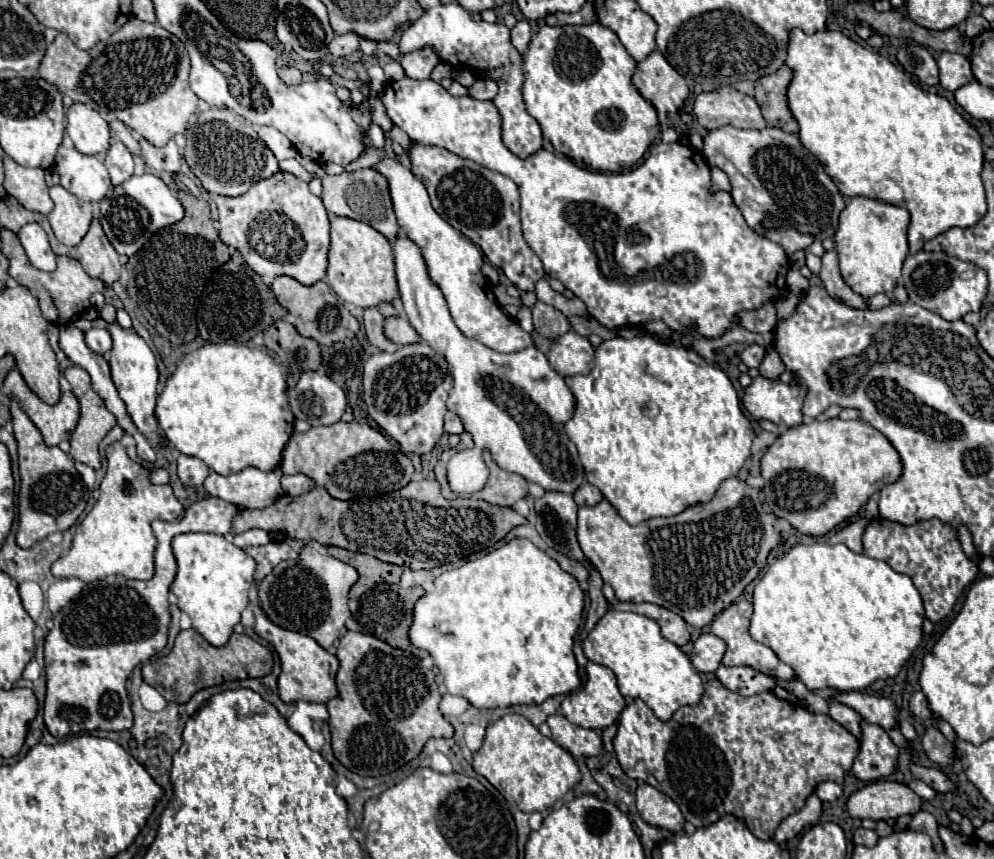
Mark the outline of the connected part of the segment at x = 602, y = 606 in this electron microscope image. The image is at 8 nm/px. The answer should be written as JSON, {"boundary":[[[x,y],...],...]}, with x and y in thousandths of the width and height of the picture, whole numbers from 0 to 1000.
{"boundary":[[[591,658],[591,665],[593,665],[593,695],[595,695],[595,709],[591,714],[591,723],[589,723],[589,730],[585,735],[585,739],[591,739],[599,725],[615,709],[615,704],[611,702],[611,697],[607,695],[607,676],[605,676],[605,669],[603,665],[599,662],[599,658]]]}

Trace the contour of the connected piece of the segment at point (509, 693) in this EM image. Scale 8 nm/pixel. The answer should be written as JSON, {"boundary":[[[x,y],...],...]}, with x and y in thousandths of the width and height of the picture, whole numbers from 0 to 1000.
{"boundary":[[[505,627],[486,644],[490,646],[482,651],[476,646],[472,651],[478,653],[450,665],[440,674],[438,671],[446,666],[446,659],[440,660],[437,666],[415,666],[418,680],[428,689],[437,685],[438,675],[438,688],[426,693],[418,702],[415,728],[411,735],[413,749],[432,758],[432,763],[438,767],[438,776],[448,788],[446,795],[450,804],[454,809],[468,811],[480,825],[544,821],[556,809],[570,809],[582,802],[585,788],[576,763],[576,742],[582,735],[589,707],[589,690],[582,683],[582,676],[566,665],[558,651],[538,637],[532,627]]]}

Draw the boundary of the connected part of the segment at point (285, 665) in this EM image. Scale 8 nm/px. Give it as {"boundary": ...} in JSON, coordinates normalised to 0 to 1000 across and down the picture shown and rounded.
{"boundary":[[[263,709],[257,711],[257,737],[273,749],[277,758],[281,760],[283,767],[283,786],[281,786],[281,811],[287,818],[299,818],[299,816],[311,816],[311,818],[329,818],[331,814],[339,811],[339,797],[337,797],[337,787],[341,778],[339,765],[331,758],[325,756],[317,744],[311,739],[295,737],[289,732],[283,732],[275,728]]]}

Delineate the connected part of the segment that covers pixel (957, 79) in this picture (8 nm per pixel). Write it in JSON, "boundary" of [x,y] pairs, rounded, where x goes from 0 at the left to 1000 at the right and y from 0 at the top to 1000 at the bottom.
{"boundary":[[[947,62],[947,66],[943,69],[943,75],[949,104],[961,106],[967,99],[973,99],[975,94],[981,92],[977,85],[975,69],[967,66],[965,62]]]}

